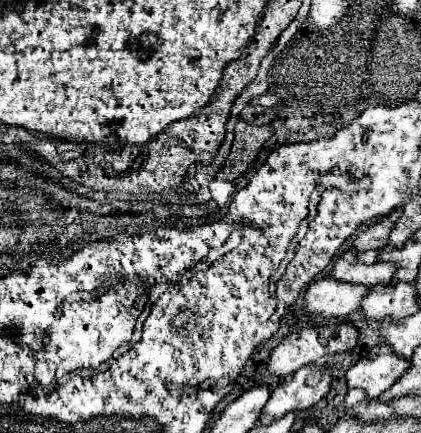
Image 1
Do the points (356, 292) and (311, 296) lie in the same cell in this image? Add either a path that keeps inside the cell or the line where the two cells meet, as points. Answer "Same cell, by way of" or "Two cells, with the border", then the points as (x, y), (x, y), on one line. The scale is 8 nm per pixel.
Same cell, by way of (332, 292)

